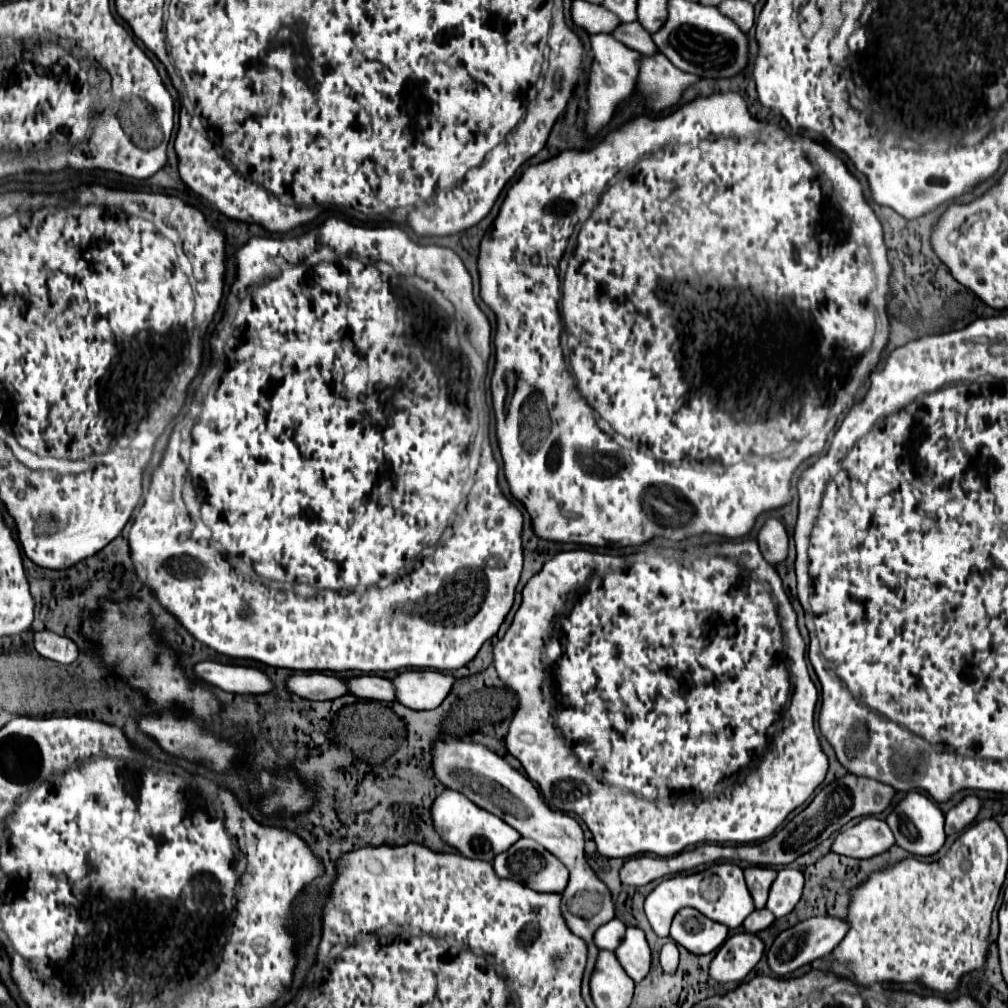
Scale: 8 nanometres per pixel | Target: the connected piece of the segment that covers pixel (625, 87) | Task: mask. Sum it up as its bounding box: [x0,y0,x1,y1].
[586,34,640,136]

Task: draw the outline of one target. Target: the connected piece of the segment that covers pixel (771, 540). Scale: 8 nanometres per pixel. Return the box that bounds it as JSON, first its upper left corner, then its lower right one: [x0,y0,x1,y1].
[758,518,788,564]

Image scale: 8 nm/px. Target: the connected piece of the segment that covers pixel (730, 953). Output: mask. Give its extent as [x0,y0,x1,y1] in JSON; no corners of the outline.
[710,934,764,982]

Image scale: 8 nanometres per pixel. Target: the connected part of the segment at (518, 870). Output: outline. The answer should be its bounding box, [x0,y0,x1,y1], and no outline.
[492,838,568,892]

